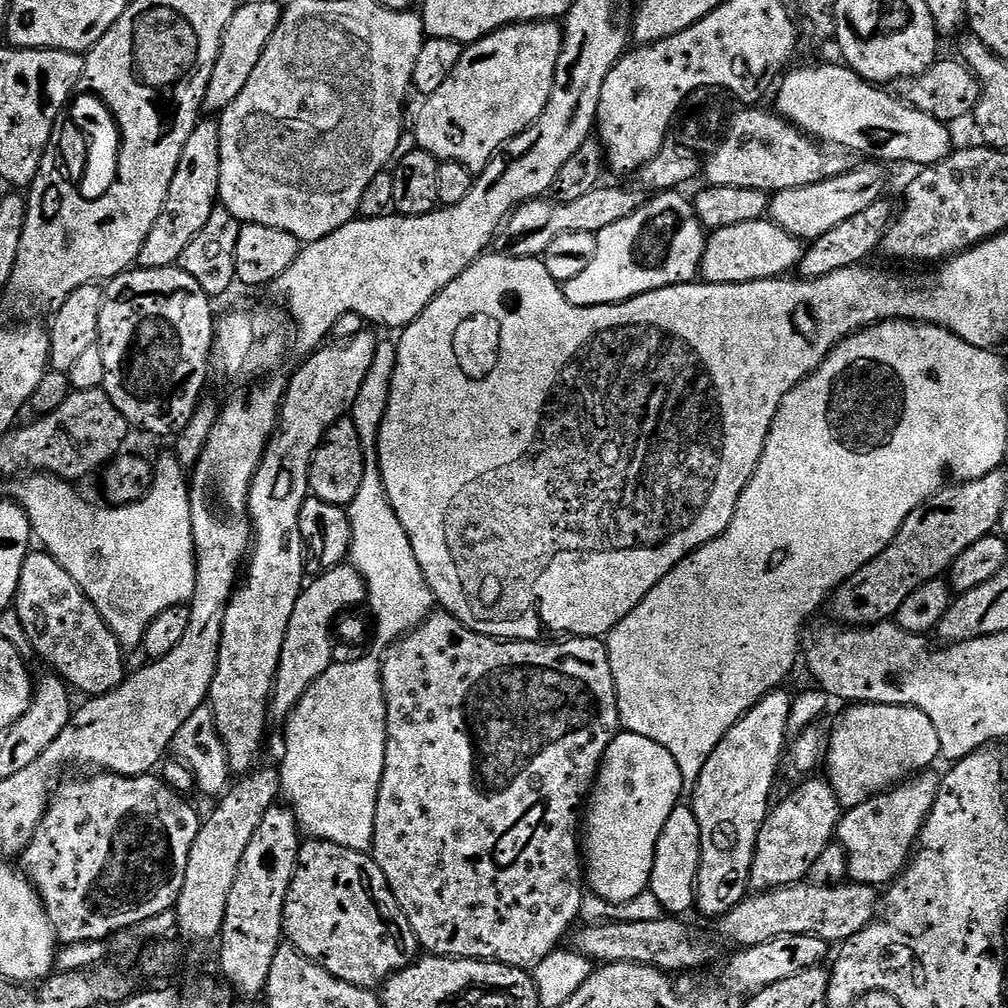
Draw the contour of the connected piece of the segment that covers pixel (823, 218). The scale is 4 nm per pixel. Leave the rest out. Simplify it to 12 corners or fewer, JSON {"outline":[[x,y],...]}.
{"outline":[[864,162],[818,186],[777,192],[770,219],[801,242],[822,238],[885,195]]}

